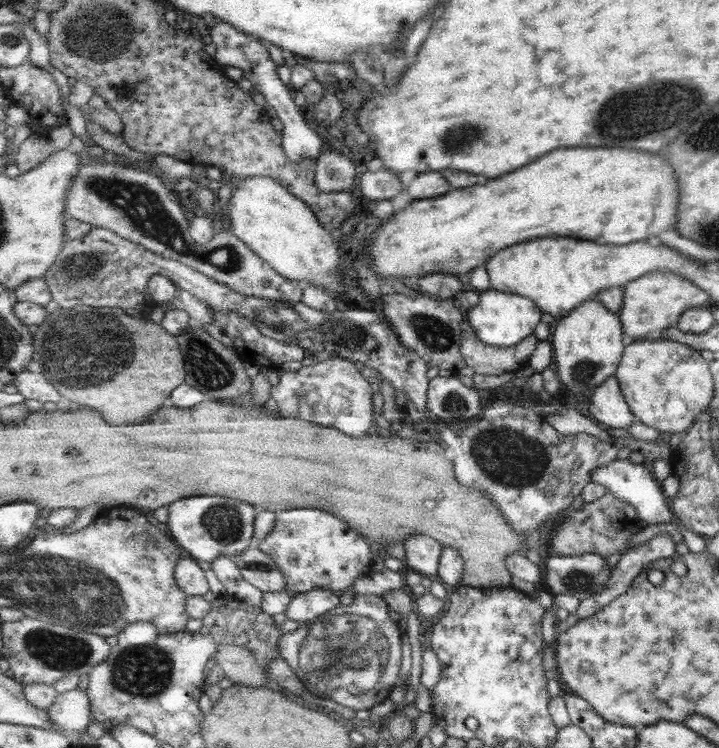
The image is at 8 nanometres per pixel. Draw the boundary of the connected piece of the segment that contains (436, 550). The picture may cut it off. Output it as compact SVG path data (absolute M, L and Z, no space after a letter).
M427 534L409 536L405 543L407 569L438 579L443 545Z

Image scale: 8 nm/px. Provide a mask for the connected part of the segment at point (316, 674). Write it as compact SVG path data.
M357 594L350 606L330 610L327 617L283 634L281 656L301 673L303 684L315 696L328 696L353 711L370 710L389 698L401 672L403 630L389 614L384 597Z

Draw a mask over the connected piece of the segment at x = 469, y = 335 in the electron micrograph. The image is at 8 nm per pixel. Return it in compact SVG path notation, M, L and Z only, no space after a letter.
M467 321L462 324L462 354L467 367L479 375L495 375L514 373L529 365L539 338L531 334L525 341L515 346L495 346L482 342L478 332Z

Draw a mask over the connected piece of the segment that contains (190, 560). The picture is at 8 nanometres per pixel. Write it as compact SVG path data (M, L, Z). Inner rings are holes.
M185 555L175 568L176 582L188 595L203 596L211 590L205 578L206 566L190 555Z

